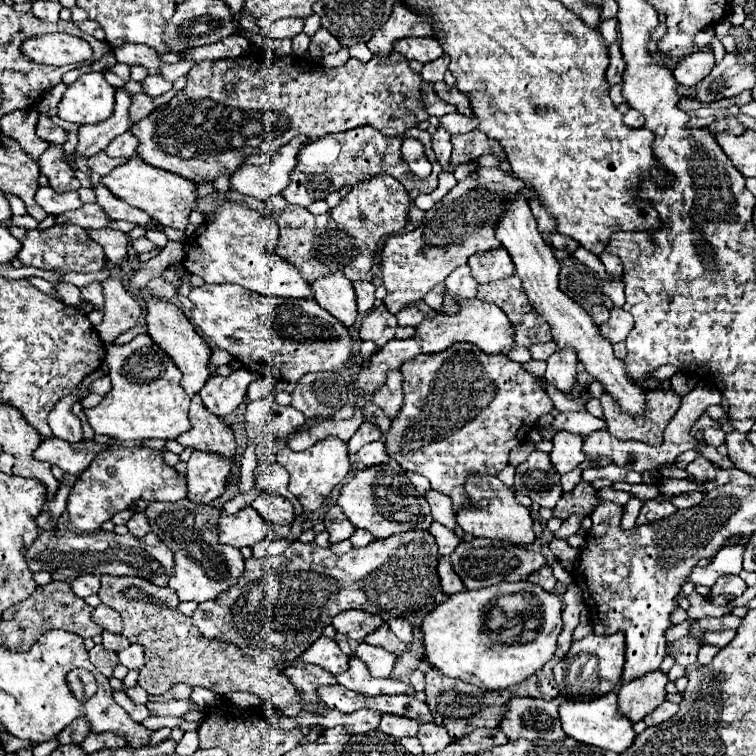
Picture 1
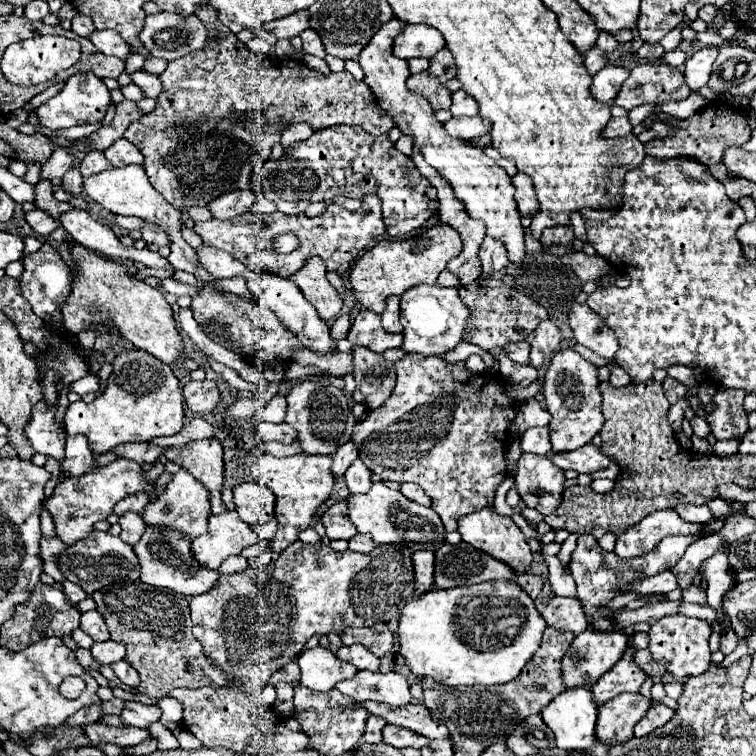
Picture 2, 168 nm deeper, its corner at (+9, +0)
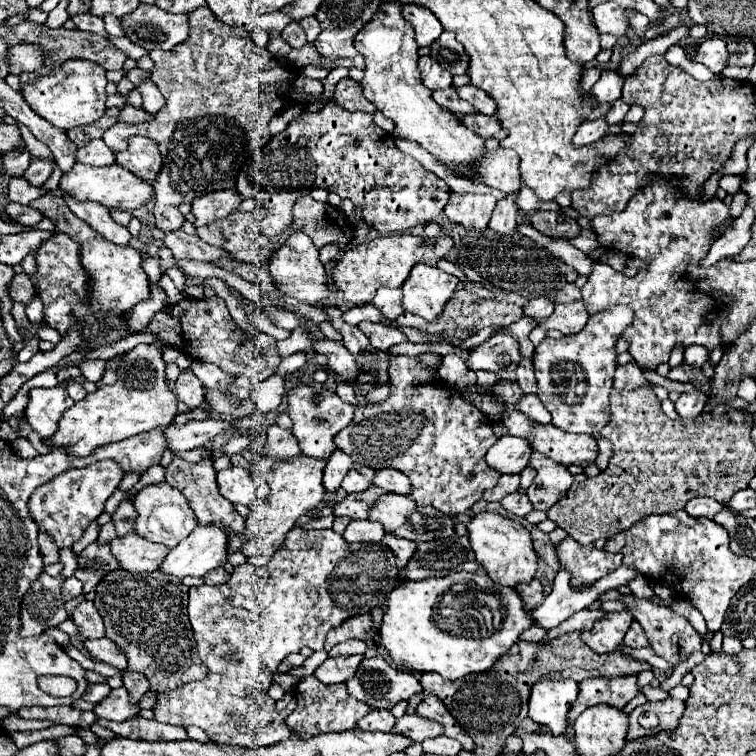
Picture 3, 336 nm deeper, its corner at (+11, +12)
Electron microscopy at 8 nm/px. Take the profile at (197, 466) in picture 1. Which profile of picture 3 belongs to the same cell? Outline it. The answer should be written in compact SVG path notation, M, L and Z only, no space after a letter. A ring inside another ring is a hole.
M167 482L145 486L141 492L137 492L137 496L133 498L133 504L139 512L139 518L135 522L135 532L151 542L165 544L167 548L175 548L197 526L197 516L193 514L185 496L177 488L171 488Z

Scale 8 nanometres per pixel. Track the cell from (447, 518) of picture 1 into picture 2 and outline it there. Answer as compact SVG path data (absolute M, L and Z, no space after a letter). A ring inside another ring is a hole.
M401 484L399 492L401 492L405 498L409 498L409 500L413 500L413 502L417 502L417 504L431 506L431 498L423 492L423 488L419 488L419 486L415 486L415 484Z

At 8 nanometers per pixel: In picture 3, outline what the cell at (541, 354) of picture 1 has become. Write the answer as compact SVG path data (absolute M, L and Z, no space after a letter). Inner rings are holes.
M495 334L485 344L471 348L471 356L465 364L471 370L489 370L499 374L499 378L515 380L519 360L519 342L509 334Z

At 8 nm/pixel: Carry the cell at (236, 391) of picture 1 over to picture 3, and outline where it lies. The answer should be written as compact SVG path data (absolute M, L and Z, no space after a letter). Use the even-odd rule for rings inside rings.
M183 370L175 382L175 392L177 398L181 402L185 402L189 408L197 408L203 402L203 384L201 380L191 372L191 370Z

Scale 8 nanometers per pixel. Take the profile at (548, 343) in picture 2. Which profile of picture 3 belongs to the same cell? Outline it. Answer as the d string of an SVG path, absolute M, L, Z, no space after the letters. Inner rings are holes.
M531 298L529 304L525 306L525 316L541 322L543 318L549 318L553 312L553 304L547 298Z

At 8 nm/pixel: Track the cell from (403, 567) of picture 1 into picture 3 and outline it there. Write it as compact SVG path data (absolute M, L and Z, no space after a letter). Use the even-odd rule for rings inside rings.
M293 528L287 532L285 546L277 550L267 566L255 568L251 562L235 566L229 582L219 586L193 586L189 588L189 620L193 626L197 652L203 664L209 668L207 678L199 682L183 684L171 692L159 692L159 706L155 710L157 722L169 722L175 726L195 724L213 742L241 744L259 748L265 744L277 744L291 736L285 720L275 712L275 700L267 696L271 686L271 674L291 652L299 652L303 646L321 650L325 636L331 628L345 622L351 616L373 614L375 624L383 620L383 606L387 594L399 586L399 566L393 550L383 542L351 544L333 530L303 530Z

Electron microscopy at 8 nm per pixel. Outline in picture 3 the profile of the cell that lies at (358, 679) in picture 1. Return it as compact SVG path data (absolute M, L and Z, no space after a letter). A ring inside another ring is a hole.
M381 656L363 658L353 678L347 680L349 692L369 704L371 708L393 708L399 700L407 700L417 692L423 692L419 678L409 672L391 666Z

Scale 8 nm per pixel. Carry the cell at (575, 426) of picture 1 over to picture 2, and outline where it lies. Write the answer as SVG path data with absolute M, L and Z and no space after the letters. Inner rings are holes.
M529 428L521 436L521 452L531 452L544 456L552 450L549 437L549 428Z

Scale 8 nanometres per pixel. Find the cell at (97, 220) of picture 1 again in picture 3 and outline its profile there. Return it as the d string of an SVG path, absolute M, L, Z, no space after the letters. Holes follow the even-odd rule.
M9 202L7 208L5 208L5 214L9 214L15 222L19 222L23 226L29 226L29 228L43 220L43 214L39 210L23 206L23 204L17 204L17 202Z

